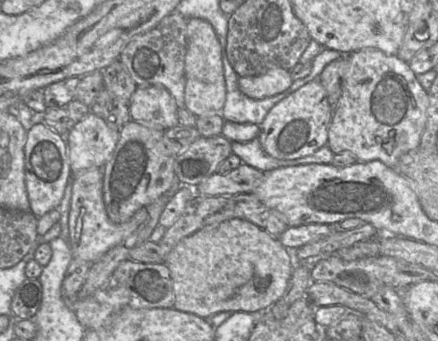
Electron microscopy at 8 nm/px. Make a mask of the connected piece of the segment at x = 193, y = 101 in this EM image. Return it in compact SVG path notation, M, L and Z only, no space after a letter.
M187 19L186 28L187 52L184 61L185 108L196 117L219 114L226 100L226 87L220 43L212 25L204 19Z

